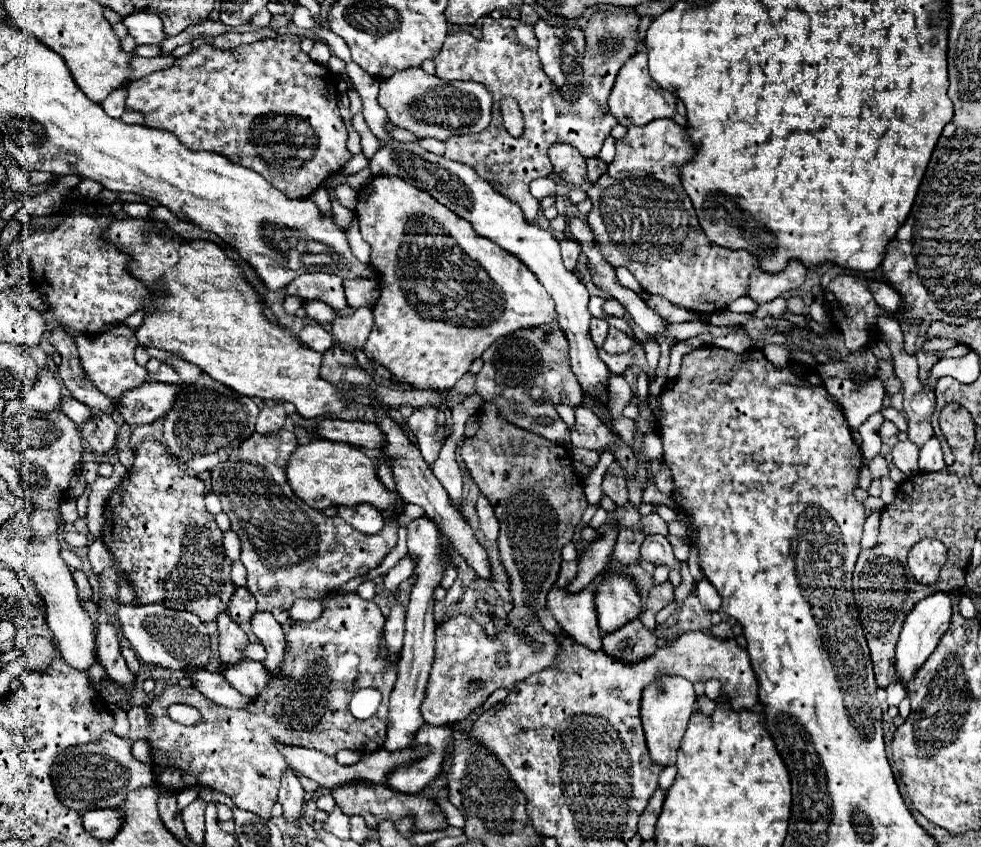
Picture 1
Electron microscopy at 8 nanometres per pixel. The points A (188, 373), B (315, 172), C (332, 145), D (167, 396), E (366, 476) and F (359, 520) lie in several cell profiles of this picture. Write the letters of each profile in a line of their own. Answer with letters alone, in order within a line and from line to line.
A
B C
D
E
F

